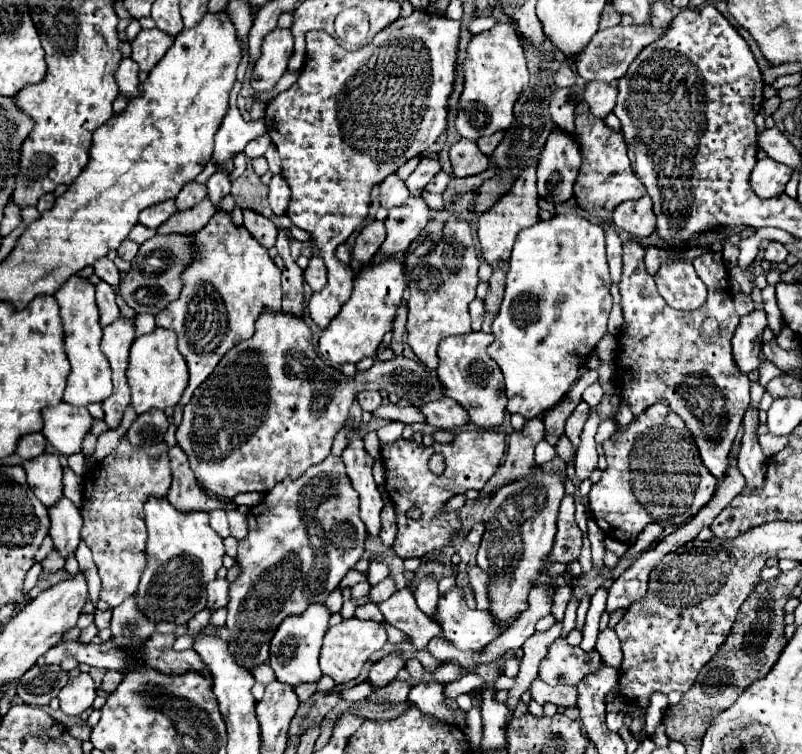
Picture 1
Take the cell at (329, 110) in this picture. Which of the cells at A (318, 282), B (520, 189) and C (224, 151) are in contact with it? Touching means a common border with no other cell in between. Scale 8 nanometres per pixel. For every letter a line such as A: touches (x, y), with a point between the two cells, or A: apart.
A: touches (326, 273)
B: apart
C: touches (266, 125)

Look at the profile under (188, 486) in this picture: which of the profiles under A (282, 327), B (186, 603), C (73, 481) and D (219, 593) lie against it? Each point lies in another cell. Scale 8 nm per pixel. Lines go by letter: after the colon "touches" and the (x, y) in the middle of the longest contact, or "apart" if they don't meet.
A: touches (195, 476)
B: touches (183, 510)
C: apart
D: apart

